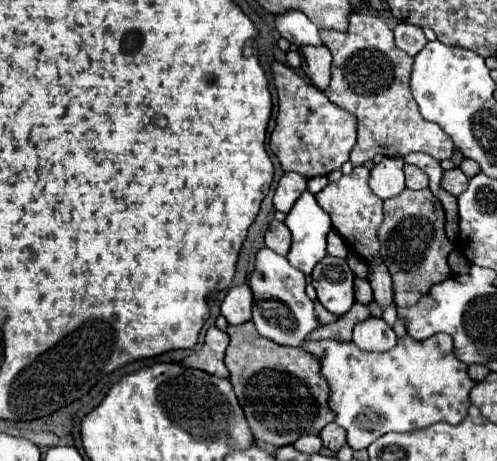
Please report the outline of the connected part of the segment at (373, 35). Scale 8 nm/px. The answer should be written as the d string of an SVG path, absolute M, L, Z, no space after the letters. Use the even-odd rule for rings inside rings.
M354 12L350 14L346 34L338 30L320 30L320 34L334 58L332 82L326 96L358 120L358 142L350 152L350 162L354 166L362 166L378 154L404 158L414 152L424 152L438 162L452 158L452 140L438 124L422 118L418 104L412 98L410 74L414 58L394 44L394 34L380 16Z

